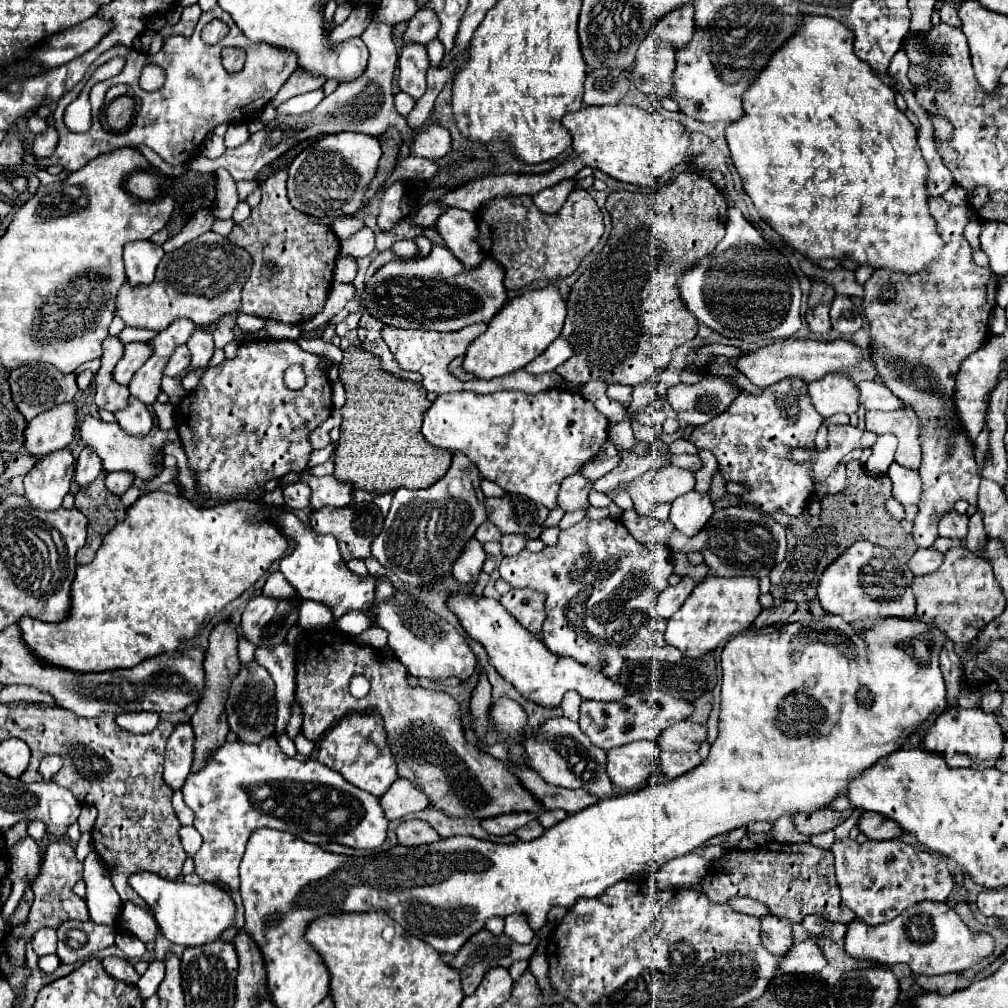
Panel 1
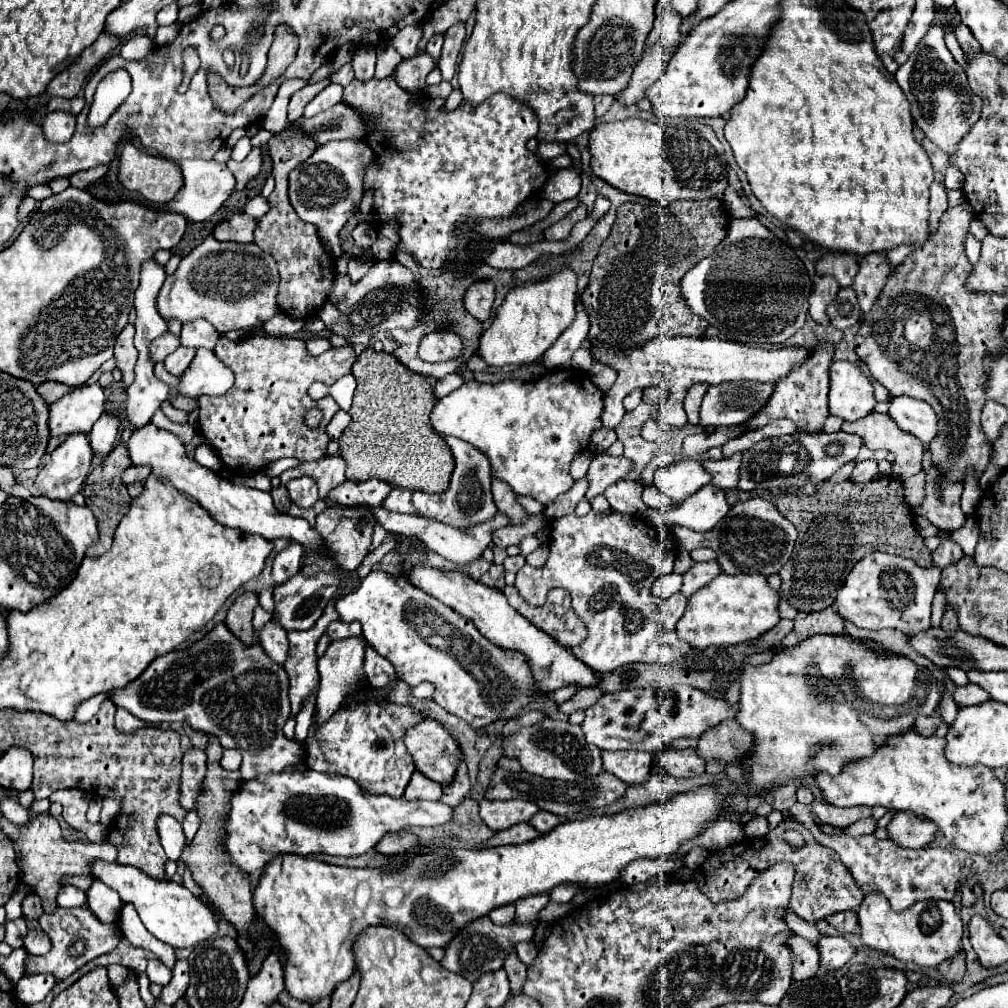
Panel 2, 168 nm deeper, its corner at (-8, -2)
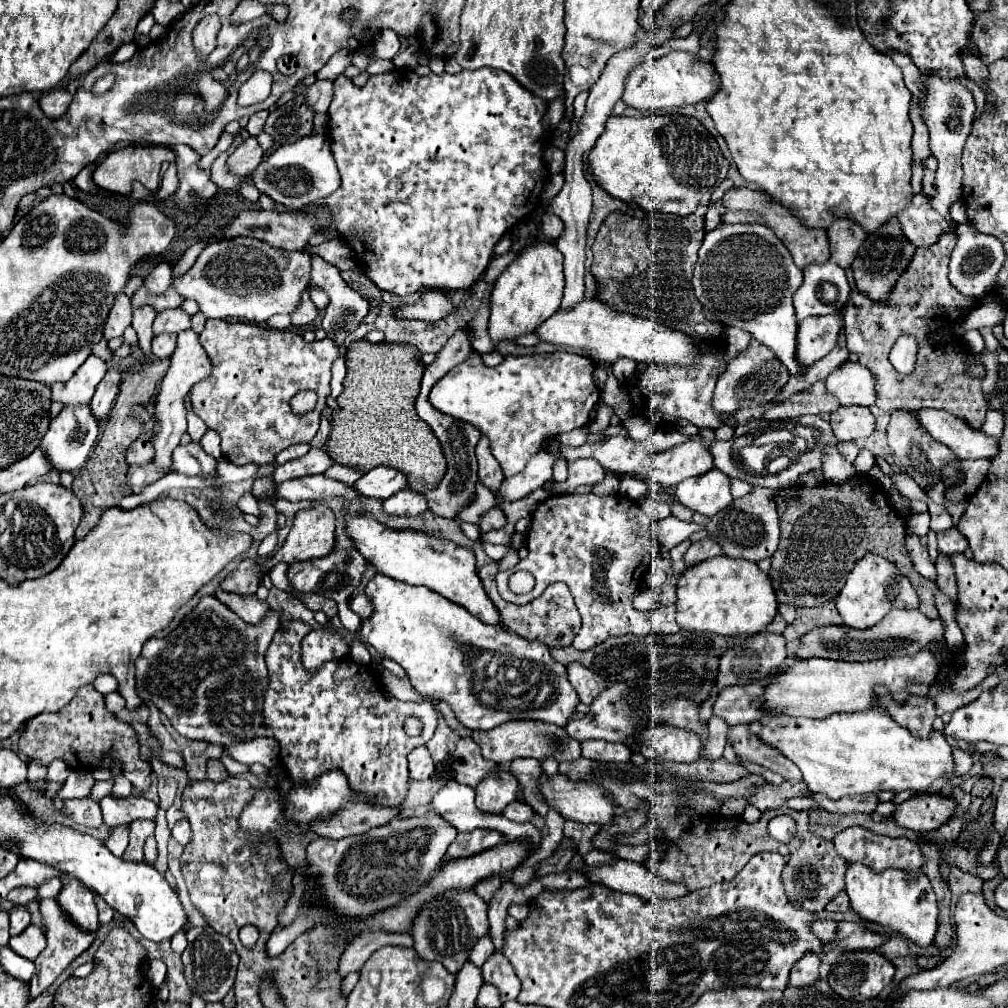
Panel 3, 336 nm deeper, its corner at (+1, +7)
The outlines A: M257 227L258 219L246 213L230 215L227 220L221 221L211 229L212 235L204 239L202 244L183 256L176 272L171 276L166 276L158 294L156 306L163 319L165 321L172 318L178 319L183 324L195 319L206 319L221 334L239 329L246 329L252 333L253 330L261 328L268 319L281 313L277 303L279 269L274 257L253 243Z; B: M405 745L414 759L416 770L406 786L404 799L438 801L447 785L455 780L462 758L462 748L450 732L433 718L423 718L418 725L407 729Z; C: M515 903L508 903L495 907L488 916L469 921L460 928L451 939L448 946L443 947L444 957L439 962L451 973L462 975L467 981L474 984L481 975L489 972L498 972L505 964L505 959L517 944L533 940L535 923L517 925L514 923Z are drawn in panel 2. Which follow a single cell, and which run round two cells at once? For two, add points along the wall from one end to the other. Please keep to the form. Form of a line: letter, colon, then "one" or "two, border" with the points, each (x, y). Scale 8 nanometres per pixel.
A: two, border (211, 235), (220, 241), (252, 242)
B: two, border (416, 770), (431, 779), (445, 787)
C: two, border (486, 916), (497, 924), (513, 922)

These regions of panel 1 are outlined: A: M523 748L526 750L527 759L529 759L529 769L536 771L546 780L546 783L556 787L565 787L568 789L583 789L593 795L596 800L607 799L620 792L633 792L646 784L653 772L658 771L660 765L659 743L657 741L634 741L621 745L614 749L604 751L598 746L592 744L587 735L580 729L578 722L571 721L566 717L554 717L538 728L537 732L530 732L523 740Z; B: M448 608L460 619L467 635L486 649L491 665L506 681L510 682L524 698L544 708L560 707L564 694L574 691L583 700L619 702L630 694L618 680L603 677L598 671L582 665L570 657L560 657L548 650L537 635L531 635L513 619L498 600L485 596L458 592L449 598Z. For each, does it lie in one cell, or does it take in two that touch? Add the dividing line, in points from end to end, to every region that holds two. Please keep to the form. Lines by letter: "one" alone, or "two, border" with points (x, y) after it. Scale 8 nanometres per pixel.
A: two, border (607, 752), (606, 774), (617, 789)
B: one

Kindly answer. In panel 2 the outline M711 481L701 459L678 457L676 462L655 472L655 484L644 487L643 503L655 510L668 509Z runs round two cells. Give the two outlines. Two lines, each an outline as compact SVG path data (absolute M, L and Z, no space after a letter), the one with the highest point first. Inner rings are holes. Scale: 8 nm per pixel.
M681 458L655 472L655 486L674 502L681 504L692 493L710 484L712 477L707 473L701 459Z
M655 484L644 487L643 490L643 503L648 506L648 508L654 508L655 510L668 509L674 505L669 497L666 497L664 493L660 492L656 488Z

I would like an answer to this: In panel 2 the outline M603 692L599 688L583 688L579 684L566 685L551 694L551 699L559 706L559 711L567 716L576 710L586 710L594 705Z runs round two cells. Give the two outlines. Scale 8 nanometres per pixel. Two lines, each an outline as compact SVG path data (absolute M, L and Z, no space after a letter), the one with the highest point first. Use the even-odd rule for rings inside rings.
M579 684L566 685L566 687L561 687L557 691L554 691L550 696L552 701L554 701L557 706L560 706L561 703L572 699L572 696L576 695L576 692L580 691L582 688L583 687Z
M582 688L580 691L576 692L576 695L572 696L572 699L561 703L559 711L568 716L576 710L586 710L588 707L594 705L602 695L603 692L599 688Z

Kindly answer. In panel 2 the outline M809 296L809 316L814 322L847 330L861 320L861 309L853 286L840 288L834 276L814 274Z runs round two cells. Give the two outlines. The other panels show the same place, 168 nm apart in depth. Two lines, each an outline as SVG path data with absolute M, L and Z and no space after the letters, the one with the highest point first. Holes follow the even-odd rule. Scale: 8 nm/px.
M814 274L812 280L813 287L809 296L809 316L816 323L828 325L826 307L836 298L840 285L834 276Z
M853 286L838 290L836 298L826 307L826 314L834 328L847 330L859 324L862 312Z

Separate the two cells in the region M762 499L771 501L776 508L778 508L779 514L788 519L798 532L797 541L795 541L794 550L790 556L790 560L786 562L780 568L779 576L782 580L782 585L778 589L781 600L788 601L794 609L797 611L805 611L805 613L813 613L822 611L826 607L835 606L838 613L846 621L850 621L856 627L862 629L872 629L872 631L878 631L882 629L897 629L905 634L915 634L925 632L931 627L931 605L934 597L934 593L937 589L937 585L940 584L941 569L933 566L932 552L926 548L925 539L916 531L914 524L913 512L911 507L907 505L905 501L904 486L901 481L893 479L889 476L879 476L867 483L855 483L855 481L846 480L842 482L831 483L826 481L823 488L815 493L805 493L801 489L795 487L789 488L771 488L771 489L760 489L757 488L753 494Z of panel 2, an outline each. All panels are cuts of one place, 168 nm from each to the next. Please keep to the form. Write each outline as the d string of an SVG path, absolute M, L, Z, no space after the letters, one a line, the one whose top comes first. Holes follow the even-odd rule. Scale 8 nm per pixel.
M879 476L867 483L855 483L851 480L836 483L826 481L820 491L810 495L795 487L791 489L757 488L753 495L771 501L778 508L779 514L788 519L798 532L790 560L780 568L779 576L782 585L778 589L781 600L788 601L797 611L813 613L833 606L838 590L843 587L843 582L846 582L852 568L865 555L874 551L899 555L915 561L919 567L933 567L932 552L926 548L925 539L914 527L914 516L911 507L905 501L904 486L897 479Z
M874 551L865 555L847 575L843 587L838 590L835 598L835 608L846 621L850 621L856 627L878 631L882 629L897 629L905 634L925 632L931 627L931 605L937 585L940 584L941 569L919 567L915 561L899 557L899 555Z

